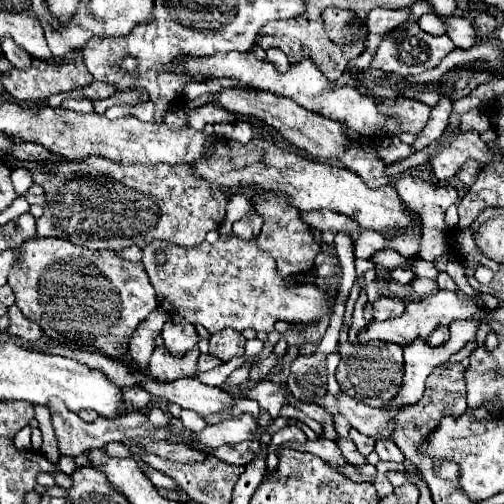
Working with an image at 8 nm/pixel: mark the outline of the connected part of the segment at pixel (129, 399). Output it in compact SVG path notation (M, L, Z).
M123 388L121 392L123 392L123 402L127 404L129 412L141 412L153 402L153 396L141 388Z

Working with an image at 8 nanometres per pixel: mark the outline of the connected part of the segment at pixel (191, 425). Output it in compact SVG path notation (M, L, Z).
M183 410L183 412L181 412L181 420L185 422L185 426L187 426L189 430L203 430L203 428L205 428L205 420L203 420L199 414L193 414L193 412L189 412L189 410Z

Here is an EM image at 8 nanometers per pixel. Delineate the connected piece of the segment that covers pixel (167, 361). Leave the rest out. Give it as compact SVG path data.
M157 346L147 372L157 378L157 380L177 380L183 376L195 376L195 368L197 368L197 358L199 358L199 348L195 346L193 350L189 350L189 354L185 354L185 358L173 358L173 354L169 354L169 350L165 350L165 346Z

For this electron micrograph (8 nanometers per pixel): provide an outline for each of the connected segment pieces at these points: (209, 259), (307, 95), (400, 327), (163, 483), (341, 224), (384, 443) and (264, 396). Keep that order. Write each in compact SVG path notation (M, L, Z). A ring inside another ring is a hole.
M235 234L229 238L219 238L215 244L199 244L199 246L173 246L171 242L149 242L149 246L143 246L143 264L147 268L147 274L151 278L151 284L157 294L159 306L163 306L165 312L173 316L181 316L189 320L191 324L203 324L209 334L215 334L223 328L235 328L235 330L263 330L263 332L273 332L277 320L287 320L287 322L297 322L297 324L307 324L311 320L317 320L321 316L331 316L333 312L333 300L325 290L319 290L311 284L295 284L287 282L277 274L273 256L269 252L263 252L257 248L255 240L241 240ZM165 250L167 252L167 264L157 266L155 262L155 252Z
M229 52L229 54L215 54L209 58L187 58L185 66L173 64L173 70L185 70L189 74L205 74L211 78L223 78L223 76L237 78L257 90L267 90L267 92L273 92L279 96L287 96L287 98L295 100L299 106L313 110L317 114L323 114L325 118L345 122L353 130L357 130L365 136L383 132L383 124L387 120L387 116L377 112L377 106L369 96L361 94L357 88L351 88L351 86L333 88L333 82L329 82L321 74L321 70L317 70L317 66L313 66L313 62L307 62L307 60L291 66L285 74L281 74L273 68L271 62L259 62L253 52Z
M439 290L431 296L427 296L421 302L411 302L407 304L405 312L399 318L393 320L385 320L385 322L371 322L365 332L357 334L359 344L365 344L369 340L383 340L383 342L393 342L399 346L409 346L415 338L427 338L437 326L441 324L449 324L455 318L463 318L463 320L471 320L475 318L475 314L479 312L479 300L477 298L469 298L463 296L463 292L449 292L449 290Z
M141 462L139 466L141 466L141 470L147 472L149 480L151 480L157 488L169 488L169 490L177 490L177 492L181 492L181 488L179 488L177 484L173 484L173 480L171 480L167 474L161 474L161 472L153 470L153 468L151 468L149 464L145 464L145 462Z
M331 210L301 212L301 220L313 230L331 230L331 232L345 230L351 236L355 236L359 232L359 226L357 226L357 222L353 218L347 218L347 216L331 212Z
M381 440L381 442L377 442L377 444L375 444L375 450L377 450L377 454L379 454L381 460L399 462L399 464L405 460L403 452L401 452L393 442L389 442L389 440Z
M261 380L257 386L253 386L249 390L249 398L257 400L261 408L269 410L273 418L279 418L281 408L287 404L287 392L281 384L269 382L269 380Z

